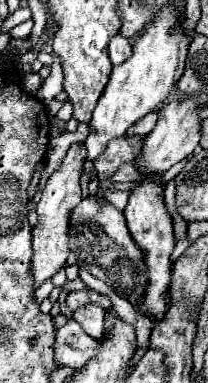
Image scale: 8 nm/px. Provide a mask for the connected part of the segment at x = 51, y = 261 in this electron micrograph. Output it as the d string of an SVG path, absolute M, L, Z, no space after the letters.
M73 144L57 172L49 178L41 200L37 204L37 224L33 226L33 256L31 256L31 274L33 274L33 286L39 288L45 280L55 276L63 266L69 256L69 212L81 202L81 186L79 186L79 176L83 170L83 158L85 158L85 146L83 144Z

